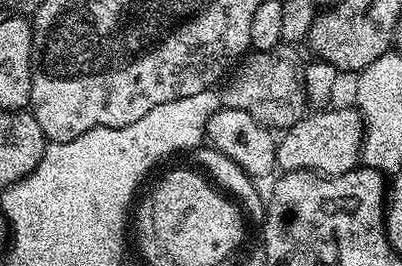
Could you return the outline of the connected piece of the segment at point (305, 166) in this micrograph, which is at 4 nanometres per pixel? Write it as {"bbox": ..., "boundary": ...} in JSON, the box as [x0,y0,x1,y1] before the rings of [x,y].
{"bbox":[275,106,366,176],"boundary":[[[353,106],[335,107],[308,113],[280,135],[276,143],[275,161],[282,171],[312,171],[319,175],[340,176],[358,167],[362,157],[363,137],[366,135],[363,117]]]}

